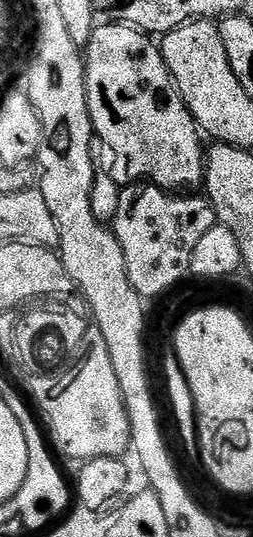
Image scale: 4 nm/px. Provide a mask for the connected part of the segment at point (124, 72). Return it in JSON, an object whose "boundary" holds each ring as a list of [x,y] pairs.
{"boundary":[[[116,21],[94,26],[90,41],[83,48],[85,61],[85,92],[89,116],[96,138],[109,146],[113,154],[111,174],[118,185],[138,181],[156,183],[166,189],[197,189],[205,177],[206,148],[201,148],[202,132],[191,117],[183,97],[173,84],[171,73],[161,56],[161,48],[144,31]]]}

